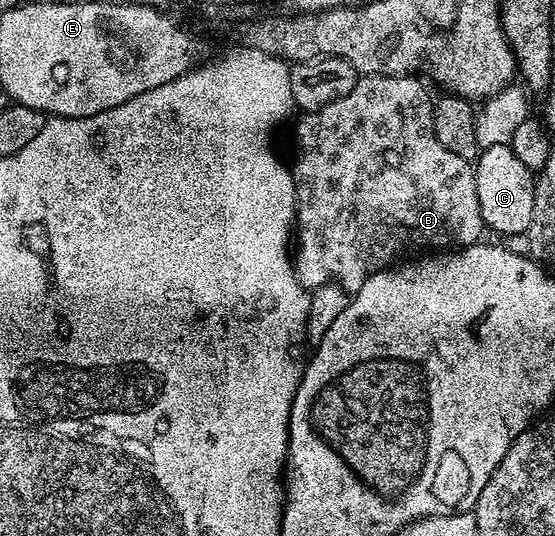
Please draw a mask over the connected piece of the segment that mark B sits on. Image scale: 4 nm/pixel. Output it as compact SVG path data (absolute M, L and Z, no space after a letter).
M403 74L360 76L346 96L326 104L326 108L299 115L296 163L291 163L290 173L296 186L295 225L308 220L308 226L294 234L294 265L305 290L311 292L334 282L355 292L370 276L407 259L408 252L475 246L485 237L473 163L450 152L438 140L432 119L434 98L418 79Z

